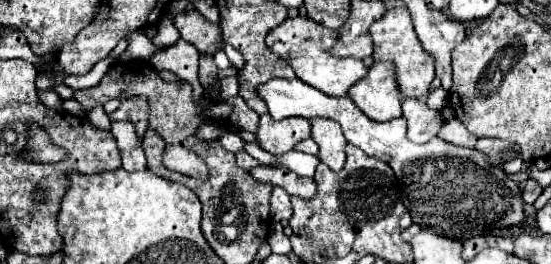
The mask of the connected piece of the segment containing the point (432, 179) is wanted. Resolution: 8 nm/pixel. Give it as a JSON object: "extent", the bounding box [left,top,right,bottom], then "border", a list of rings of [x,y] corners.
{"extent":[257,80,525,240],"border":[[[271,80],[257,88],[259,98],[267,104],[273,120],[289,116],[301,118],[329,118],[341,124],[345,140],[365,154],[387,162],[401,186],[401,200],[411,212],[411,218],[423,230],[437,236],[467,240],[471,236],[485,234],[493,228],[509,228],[525,222],[523,198],[519,186],[505,176],[499,168],[491,168],[485,156],[477,150],[453,146],[441,138],[433,138],[427,144],[407,142],[407,122],[395,118],[391,122],[375,122],[367,118],[349,96],[333,98],[317,88],[293,80]]]}

